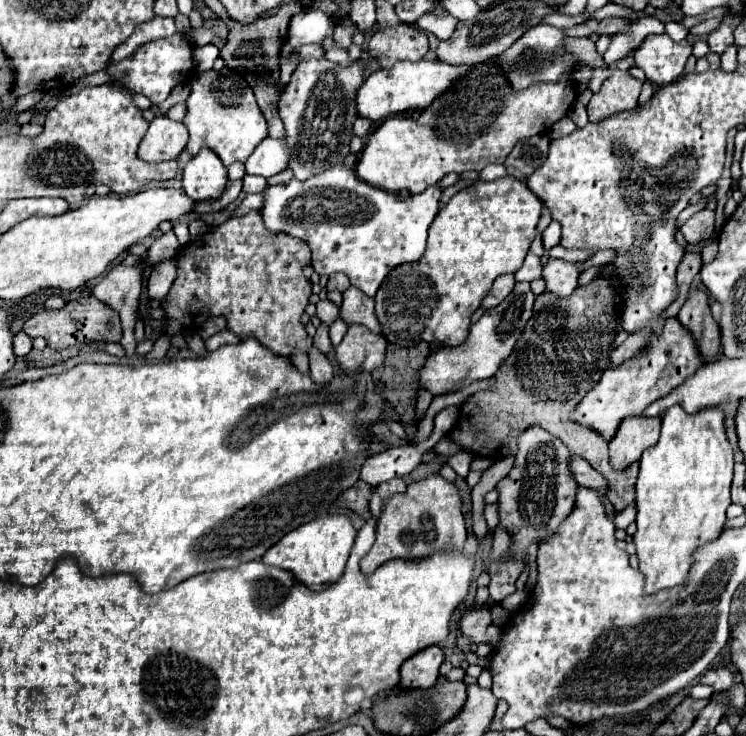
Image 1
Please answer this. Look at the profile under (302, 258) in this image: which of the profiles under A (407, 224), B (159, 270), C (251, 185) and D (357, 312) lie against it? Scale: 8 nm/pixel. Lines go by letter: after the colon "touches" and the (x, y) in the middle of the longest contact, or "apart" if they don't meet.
A: touches (287, 234)
B: touches (172, 282)
C: apart
D: apart

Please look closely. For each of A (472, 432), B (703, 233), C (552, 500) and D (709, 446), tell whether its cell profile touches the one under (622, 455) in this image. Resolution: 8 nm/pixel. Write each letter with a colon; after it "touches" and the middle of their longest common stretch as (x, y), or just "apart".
A: touches (612, 464)
B: apart
C: apart
D: touches (652, 444)

